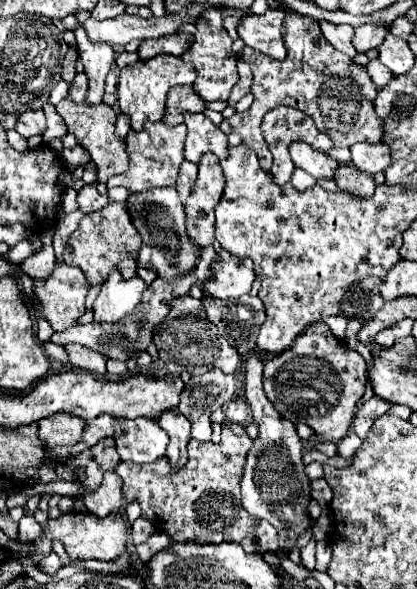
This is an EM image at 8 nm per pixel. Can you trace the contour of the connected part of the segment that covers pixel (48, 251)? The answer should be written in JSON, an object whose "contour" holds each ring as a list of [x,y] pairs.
{"contour":[[[50,227],[50,229],[46,229],[46,231],[40,235],[40,239],[44,239],[44,241],[42,241],[42,243],[44,243],[44,249],[40,251],[40,255],[32,255],[32,257],[28,257],[28,259],[20,265],[20,269],[22,269],[26,275],[30,275],[32,279],[44,279],[44,277],[50,275],[52,269],[54,269],[54,261],[56,261],[54,249],[52,249],[54,229],[56,229],[56,227]]]}

